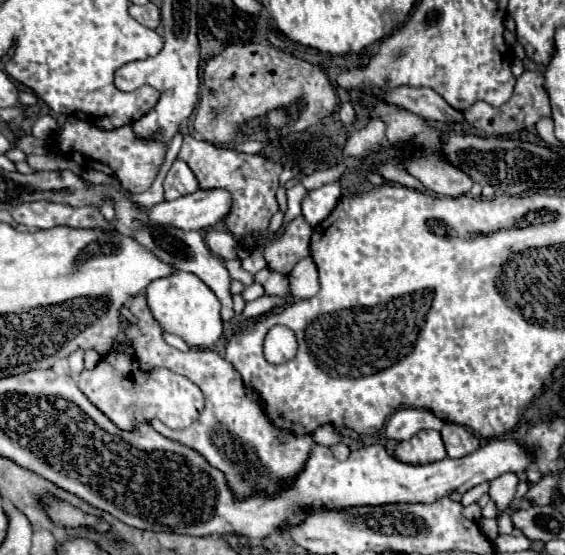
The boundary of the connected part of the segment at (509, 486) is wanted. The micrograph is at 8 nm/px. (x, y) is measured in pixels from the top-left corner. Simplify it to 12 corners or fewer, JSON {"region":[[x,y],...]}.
{"region":[[504,473],[490,481],[490,499],[498,515],[516,495],[518,475]]}

